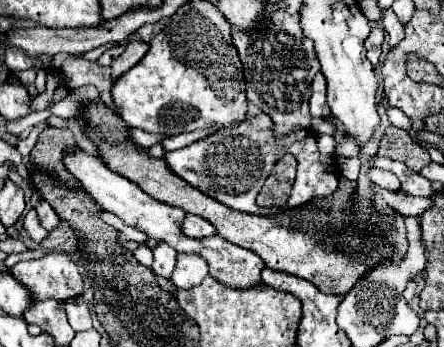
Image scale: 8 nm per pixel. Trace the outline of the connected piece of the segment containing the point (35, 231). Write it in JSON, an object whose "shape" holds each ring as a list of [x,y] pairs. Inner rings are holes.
{"shape":[[[30,209],[30,211],[26,213],[26,217],[24,217],[24,227],[26,227],[28,235],[30,235],[36,243],[40,243],[40,241],[46,237],[46,231],[42,229],[42,225],[40,225],[38,215],[36,215],[34,209]]]}

